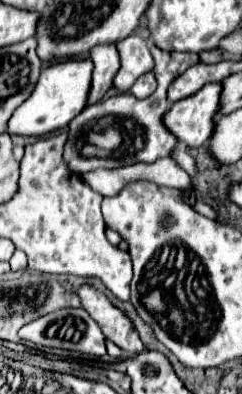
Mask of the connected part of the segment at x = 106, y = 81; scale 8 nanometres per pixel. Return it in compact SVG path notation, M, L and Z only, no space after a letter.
M97 45L97 49L91 51L93 61L93 79L91 79L91 91L89 91L89 99L87 105L99 103L105 93L111 89L113 83L113 73L117 73L117 49L113 49L113 45Z

